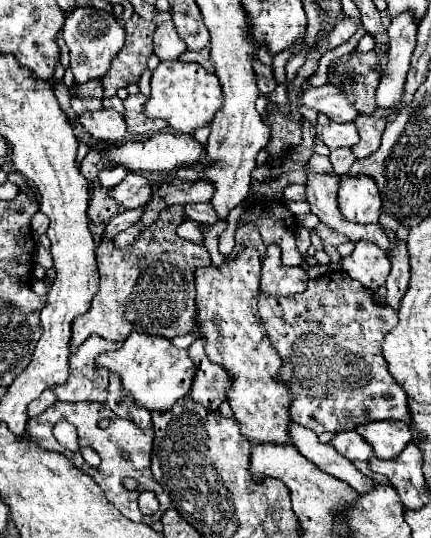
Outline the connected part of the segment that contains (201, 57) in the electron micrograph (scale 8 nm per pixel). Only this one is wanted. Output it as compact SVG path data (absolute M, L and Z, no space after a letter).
M206 47L206 49L202 49L202 51L184 51L184 53L180 55L180 59L182 59L182 61L200 63L206 71L214 73L214 65L210 63L210 51L208 51L208 47Z

